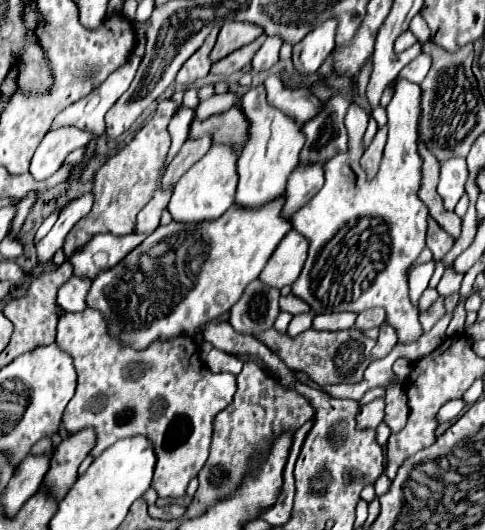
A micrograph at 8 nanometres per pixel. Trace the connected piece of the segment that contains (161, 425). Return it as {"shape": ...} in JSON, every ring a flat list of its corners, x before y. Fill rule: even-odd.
{"shape":[[91,308,79,313,66,313,57,324,57,345,73,357,79,383,75,397,69,401,63,413,63,425,69,433,75,433,83,427,93,427,97,431,97,445,91,451,97,457,109,445,123,437,145,435,151,439,157,455,157,467,151,487,159,497,183,497,187,485,207,461,213,419,219,411,223,411,235,395,235,377,229,373,211,373,207,365,201,361,201,351,195,339,187,335,187,339,157,339,147,349,137,351,113,339,107,329,107,321,98,310]]}

